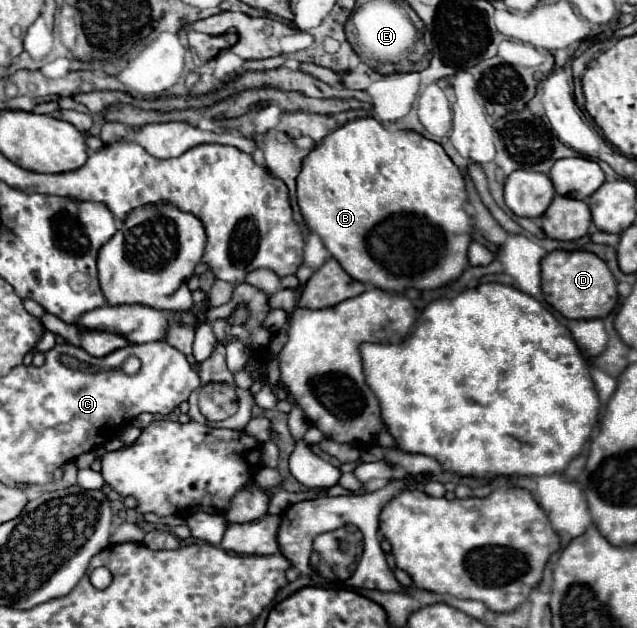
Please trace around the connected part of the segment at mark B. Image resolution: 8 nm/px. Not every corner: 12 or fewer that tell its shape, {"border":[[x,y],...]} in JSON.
{"border":[[345,123],[305,157],[307,227],[397,295],[465,271],[439,143]]}

